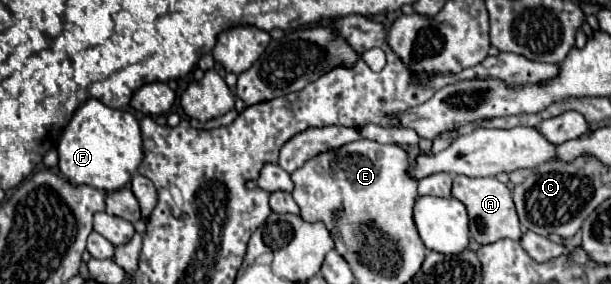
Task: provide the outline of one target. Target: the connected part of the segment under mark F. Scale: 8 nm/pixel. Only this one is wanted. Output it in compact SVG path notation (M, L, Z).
M89 99L77 109L59 139L59 169L71 185L93 185L103 191L117 191L131 181L143 159L141 129L129 111L119 111Z

